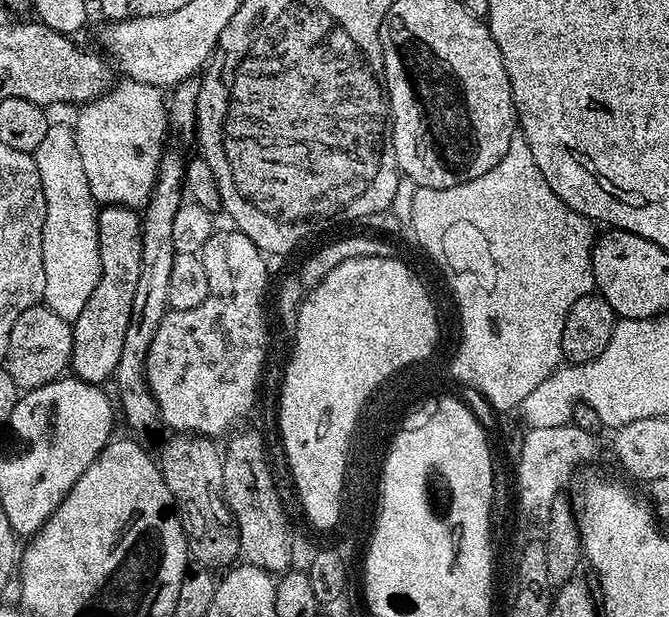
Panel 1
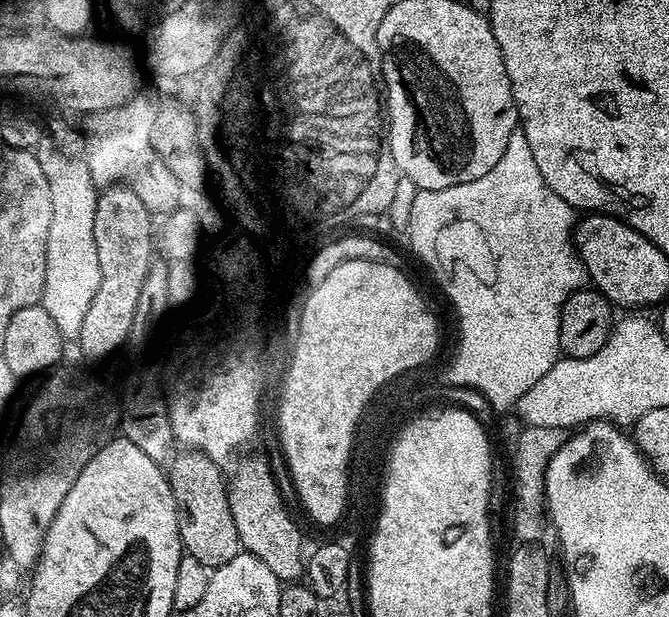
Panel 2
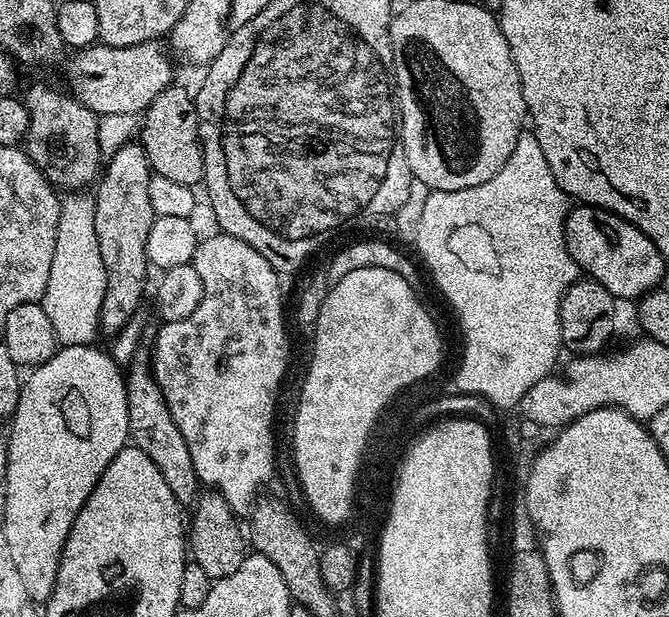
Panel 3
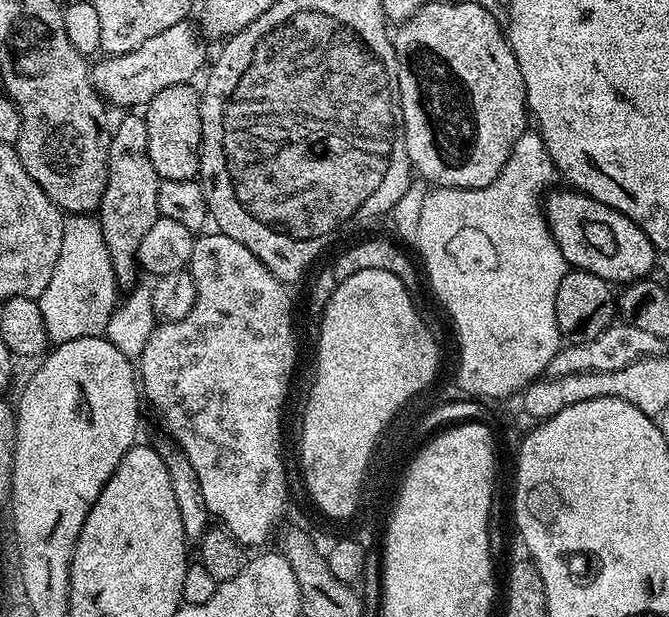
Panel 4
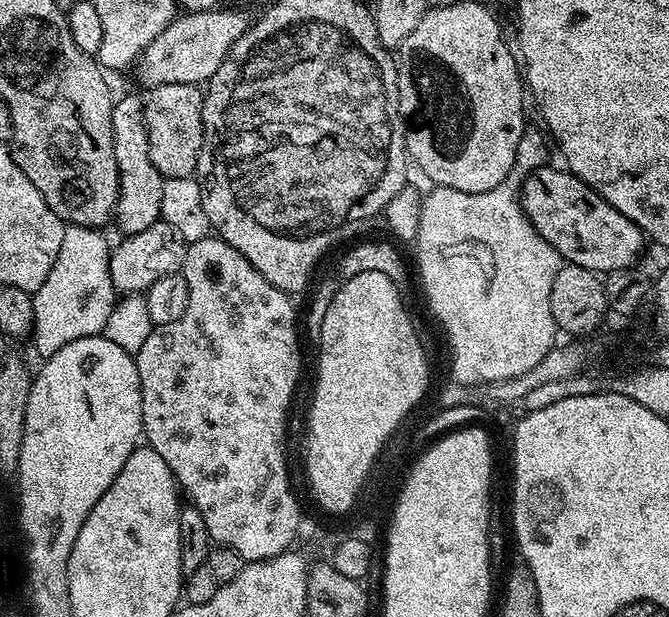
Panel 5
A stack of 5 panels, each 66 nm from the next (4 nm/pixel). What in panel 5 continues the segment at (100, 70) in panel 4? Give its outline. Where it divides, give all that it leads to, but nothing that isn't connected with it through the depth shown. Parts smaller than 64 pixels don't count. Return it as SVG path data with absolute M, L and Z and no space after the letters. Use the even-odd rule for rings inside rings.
M217 6L206 12L189 12L177 15L176 19L146 46L140 55L134 72L140 75L145 89L151 90L163 84L195 84L203 85L211 80L212 75L222 66L222 62L230 54L230 50L246 34L250 27L250 16L240 8L223 8Z

